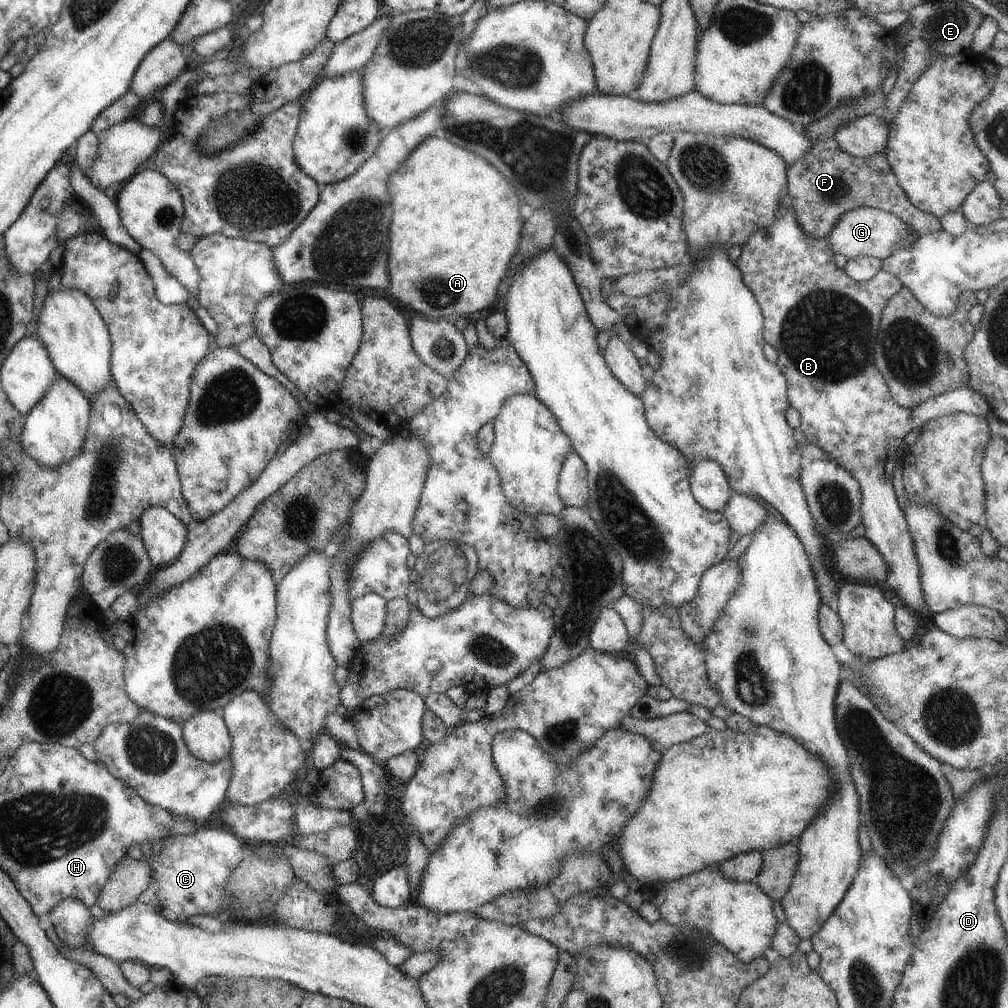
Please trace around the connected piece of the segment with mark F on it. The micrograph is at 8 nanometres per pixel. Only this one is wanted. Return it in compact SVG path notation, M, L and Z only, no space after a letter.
M833 139L815 142L810 152L802 156L802 160L789 166L787 182L787 200L796 214L798 224L812 238L826 238L838 218L858 206L883 208L886 212L898 216L898 219L910 226L919 237L942 229L936 216L910 204L882 153L859 158L843 152Z

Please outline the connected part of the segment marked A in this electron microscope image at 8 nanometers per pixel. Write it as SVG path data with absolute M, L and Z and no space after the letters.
M430 136L424 140L400 166L390 174L388 180L388 194L390 194L390 206L394 208L392 224L390 224L390 256L388 256L388 274L390 274L390 294L404 306L410 306L412 310L424 314L430 319L455 319L458 317L474 318L482 316L494 308L498 300L499 286L505 281L511 261L516 257L517 251L522 244L524 235L525 218L520 206L520 198L516 196L514 188L506 184L506 178L484 158L470 152L470 150L460 148L446 140L444 136Z

